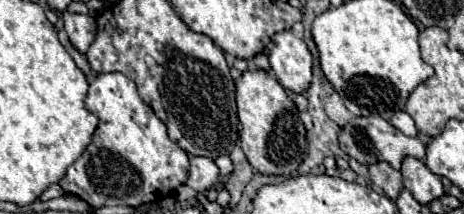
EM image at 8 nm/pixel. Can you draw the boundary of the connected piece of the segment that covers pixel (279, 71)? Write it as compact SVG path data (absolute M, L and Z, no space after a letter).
M292 30L276 32L266 48L276 80L290 92L302 94L312 80L312 54Z

